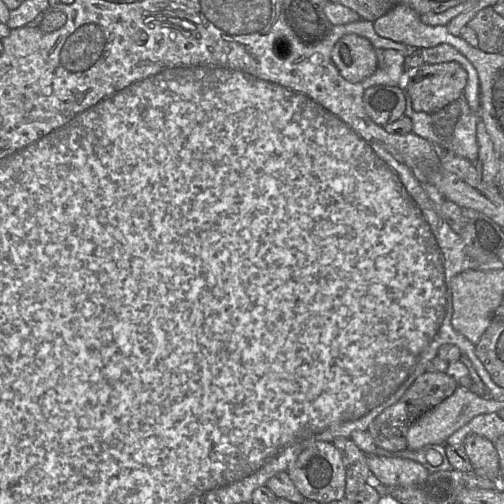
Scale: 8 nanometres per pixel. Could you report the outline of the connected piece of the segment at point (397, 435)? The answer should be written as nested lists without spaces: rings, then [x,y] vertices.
[[[426,371],[420,375],[393,405],[383,410],[369,425],[367,431],[378,448],[389,452],[407,449],[409,427],[424,413],[439,405],[451,396],[458,387],[458,382],[443,372]]]

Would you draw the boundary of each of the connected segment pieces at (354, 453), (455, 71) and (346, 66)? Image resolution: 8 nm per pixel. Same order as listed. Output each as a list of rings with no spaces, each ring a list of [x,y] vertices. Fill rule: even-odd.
[[[336,437],[332,444],[340,452],[346,473],[345,498],[353,502],[364,500],[363,486],[367,479],[373,481],[373,474],[367,463],[367,455],[345,437]]]
[[[425,63],[417,69],[414,77],[409,79],[408,95],[415,112],[424,112],[432,115],[463,96],[466,85],[467,73],[459,63]]]
[[[356,34],[342,36],[334,45],[331,59],[340,75],[351,83],[359,83],[377,69],[374,46]]]

